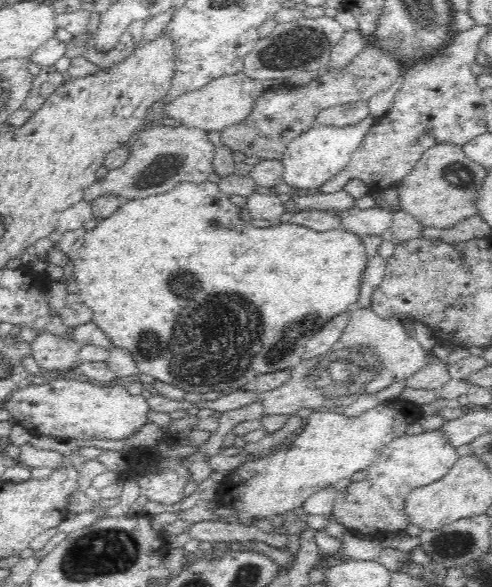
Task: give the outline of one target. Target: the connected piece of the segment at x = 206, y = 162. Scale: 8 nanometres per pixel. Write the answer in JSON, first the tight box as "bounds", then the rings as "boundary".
{"bounds":[83,125,216,203],"boundary":[[[163,125],[142,133],[140,137],[136,137],[130,150],[130,159],[125,165],[110,170],[105,179],[89,185],[85,189],[83,200],[92,203],[101,195],[114,194],[124,203],[131,199],[168,193],[182,183],[200,184],[216,179],[213,167],[216,148],[208,140],[207,134],[202,129],[190,129],[184,125]]]}

